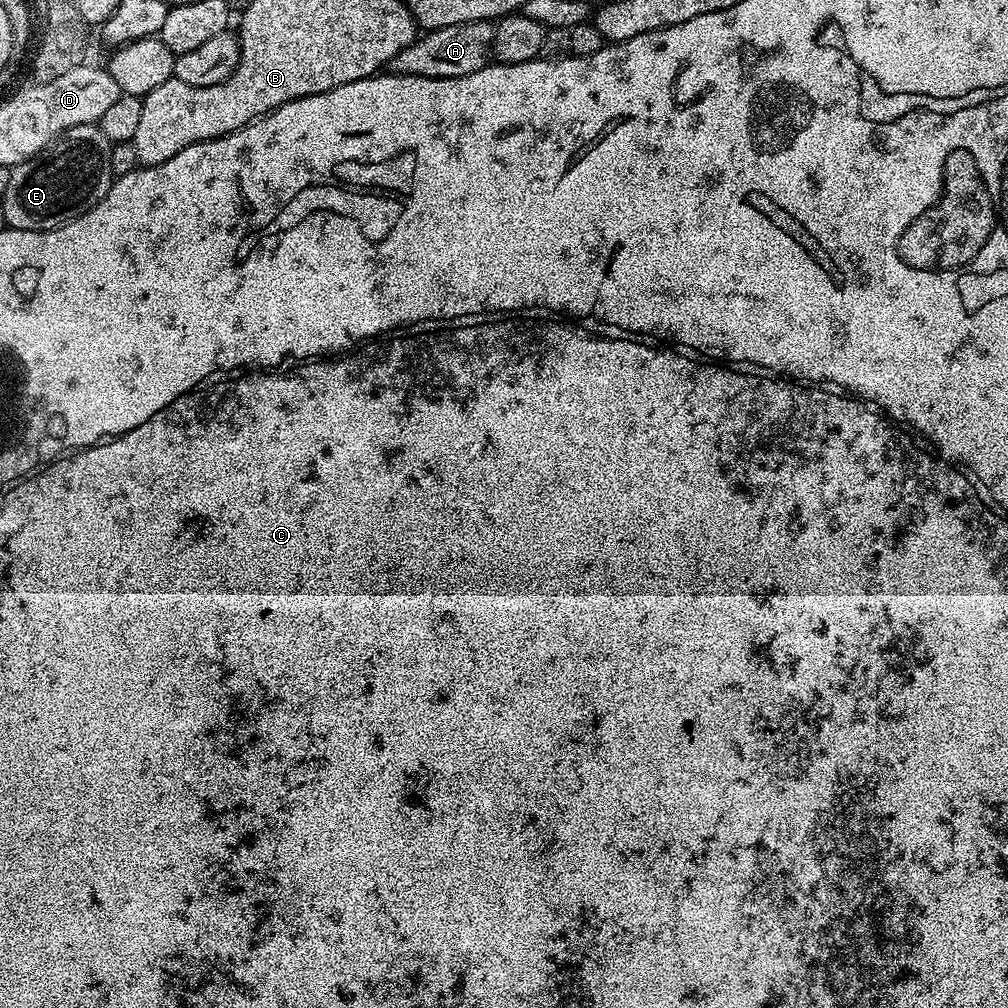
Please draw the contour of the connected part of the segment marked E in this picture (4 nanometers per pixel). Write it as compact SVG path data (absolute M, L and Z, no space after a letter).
M83 124L66 130L63 138L53 140L39 154L16 165L10 171L10 186L6 186L6 194L2 198L8 227L18 230L57 228L65 220L73 220L75 216L80 216L86 210L90 210L107 194L112 185L114 177L110 166L111 149L112 144L96 124Z

